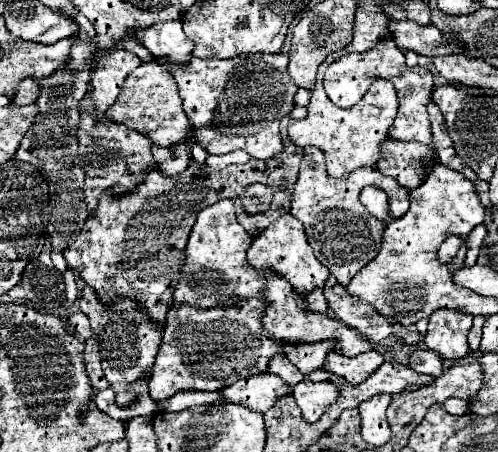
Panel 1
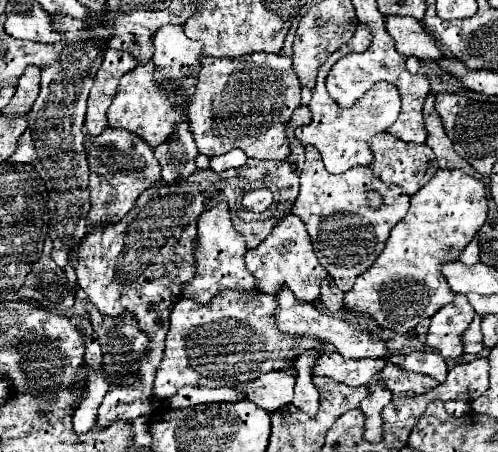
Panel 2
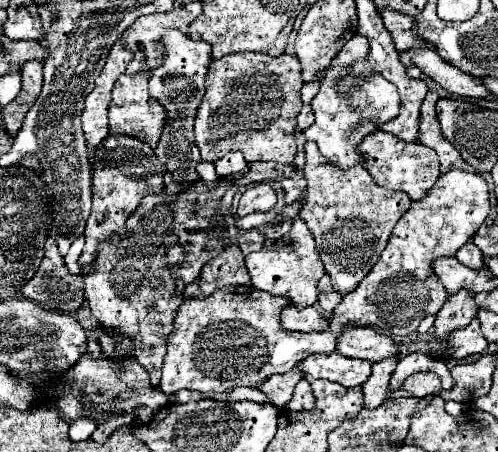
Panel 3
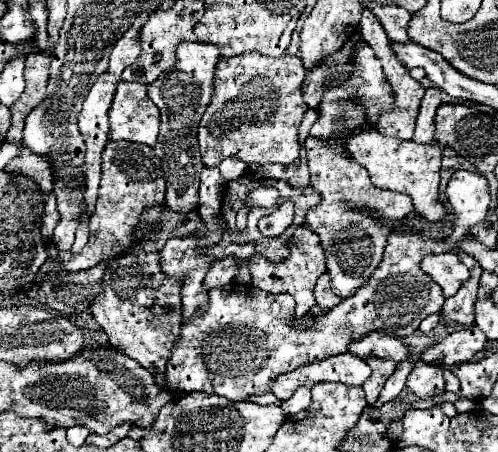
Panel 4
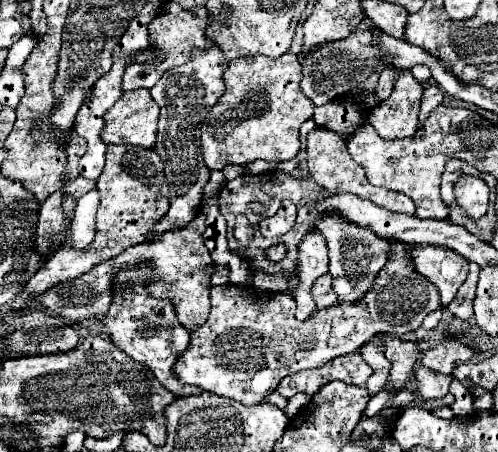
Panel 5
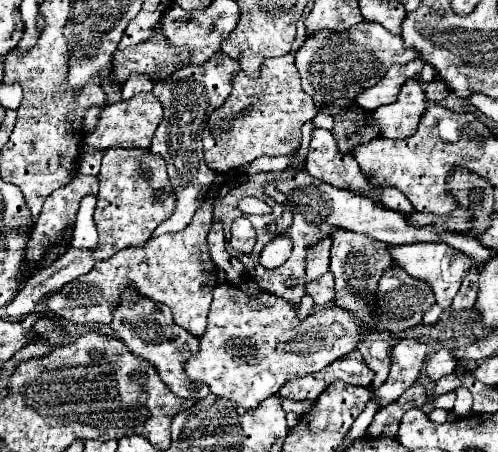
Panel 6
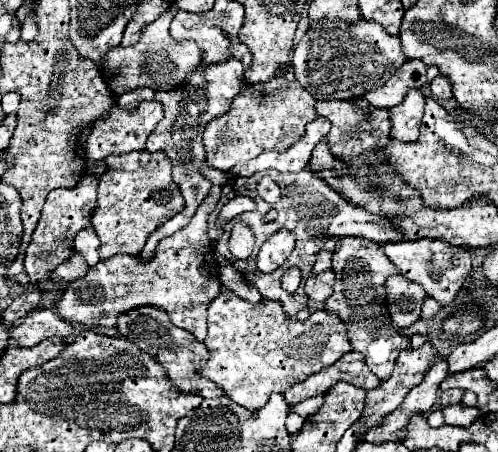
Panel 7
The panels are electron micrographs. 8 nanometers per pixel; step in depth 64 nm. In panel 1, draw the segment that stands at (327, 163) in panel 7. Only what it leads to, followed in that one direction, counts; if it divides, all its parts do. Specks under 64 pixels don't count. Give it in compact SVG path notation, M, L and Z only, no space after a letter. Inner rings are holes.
M316 146L304 148L304 158L300 164L300 176L292 196L292 214L304 224L308 242L316 258L336 276L340 286L348 286L352 276L356 276L370 260L376 258L382 246L384 224L372 216L360 202L360 192L364 186L378 186L388 194L390 216L400 218L408 212L408 190L404 190L396 180L380 174L374 168L358 168L344 180L330 178L326 172L324 152Z

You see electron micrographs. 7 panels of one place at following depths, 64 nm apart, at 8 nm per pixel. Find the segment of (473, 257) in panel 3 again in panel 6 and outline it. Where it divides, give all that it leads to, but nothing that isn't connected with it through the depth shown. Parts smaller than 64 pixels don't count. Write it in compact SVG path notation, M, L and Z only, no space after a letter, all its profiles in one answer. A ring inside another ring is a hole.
M472 268L460 286L458 296L452 302L454 310L466 310L466 308L474 306L474 302L476 302L476 280L478 280L478 270Z

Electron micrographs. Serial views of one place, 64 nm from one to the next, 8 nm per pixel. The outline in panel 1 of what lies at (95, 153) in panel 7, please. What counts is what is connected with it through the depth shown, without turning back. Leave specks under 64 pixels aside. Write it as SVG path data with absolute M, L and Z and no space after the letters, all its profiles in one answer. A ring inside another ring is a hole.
M144 62L134 72L130 72L124 80L124 88L116 102L106 110L106 116L110 116L112 122L124 124L130 130L142 132L150 138L152 144L158 146L172 146L182 142L184 138L194 138L194 130L190 126L190 120L182 108L182 100L176 90L174 78L164 72L166 68L158 62Z

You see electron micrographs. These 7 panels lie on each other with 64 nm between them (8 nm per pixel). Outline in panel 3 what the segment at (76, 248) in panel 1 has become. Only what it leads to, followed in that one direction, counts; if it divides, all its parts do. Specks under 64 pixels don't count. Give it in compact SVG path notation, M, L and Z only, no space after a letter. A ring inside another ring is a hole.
M304 106L304 110L298 116L298 128L296 128L296 140L298 140L298 154L292 164L276 164L276 162L252 162L248 164L248 174L240 172L230 178L220 178L216 190L208 190L202 180L198 180L188 192L182 194L170 194L164 190L160 194L150 194L142 200L140 208L128 218L126 222L126 240L120 236L112 236L110 242L100 246L100 254L96 256L94 264L88 266L92 272L84 274L86 284L86 300L94 314L94 318L100 322L100 326L110 332L112 336L128 336L134 342L134 358L148 370L150 380L154 386L160 382L160 370L162 360L166 356L166 344L168 336L174 328L176 312L184 300L184 288L196 280L200 274L200 268L212 258L220 254L220 240L212 240L208 236L208 220L212 216L224 216L228 226L228 236L236 236L236 244L240 244L244 256L248 256L254 250L262 248L264 234L260 234L256 228L250 232L244 232L236 228L236 222L230 214L230 204L236 194L236 188L242 184L252 182L268 182L276 180L286 188L286 202L292 204L304 194L304 128L314 124L314 112L310 106ZM170 244L180 244L186 248L186 260L180 264L180 268L170 270L164 266L164 252Z

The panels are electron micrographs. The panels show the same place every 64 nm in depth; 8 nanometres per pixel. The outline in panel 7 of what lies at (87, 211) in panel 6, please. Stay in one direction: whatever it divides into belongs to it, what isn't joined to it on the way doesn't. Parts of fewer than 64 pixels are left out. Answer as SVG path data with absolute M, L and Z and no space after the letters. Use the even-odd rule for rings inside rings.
M92 226L80 230L78 236L76 236L76 240L74 240L74 248L86 258L88 266L94 266L94 264L100 262L98 246L100 246L100 240L98 240L98 236L96 236L96 232L94 232Z

